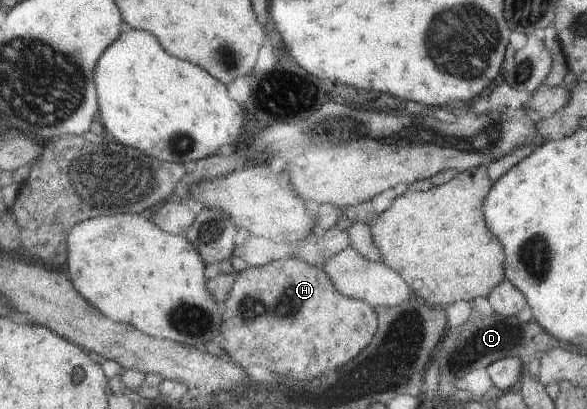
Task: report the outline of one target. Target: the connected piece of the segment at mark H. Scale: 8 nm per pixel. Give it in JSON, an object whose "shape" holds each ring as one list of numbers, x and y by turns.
{"shape":[[292,257,289,259,282,258,274,260,264,267,248,267,236,275,236,279,230,292,229,298,224,302,224,322,221,327,222,337,224,343,219,345,225,353,227,353,232,362,244,369,251,365,263,366,269,371,275,372,277,375,282,374,284,377,291,377,292,379,300,379,300,381,312,381,317,377,322,377,328,373,330,369,338,369,344,363,352,361,372,339,374,331,376,331,376,317,372,313,372,309,367,303,360,300,352,300,343,296,337,289,329,275,325,272,324,265,310,264,299,257]]}

